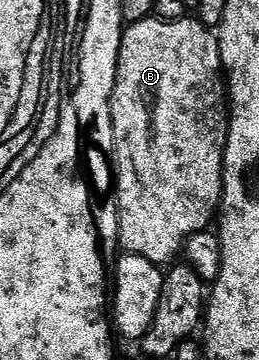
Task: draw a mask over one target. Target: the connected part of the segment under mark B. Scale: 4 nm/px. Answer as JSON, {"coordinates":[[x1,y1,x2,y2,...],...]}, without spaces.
{"coordinates":[[155,16,143,18,140,22,131,23,125,29,123,36,120,38,120,55,118,56,118,64,116,65,116,83,114,84,114,92,112,93,112,127,114,128,114,140,116,141,116,152,114,155,114,193,116,196,116,208,120,211,120,245,121,251,137,254,146,260,157,264,171,263,176,253,178,255,185,249,185,242,188,238,194,236,200,231,207,231,213,225,214,219,217,217,220,209,220,203,224,197,224,149,228,143,228,119,230,117,230,102,226,97,226,75,224,73,224,65,222,64,222,56,220,55,220,39,209,27,203,22,192,16,179,18,176,22,163,22,162,19]]}

